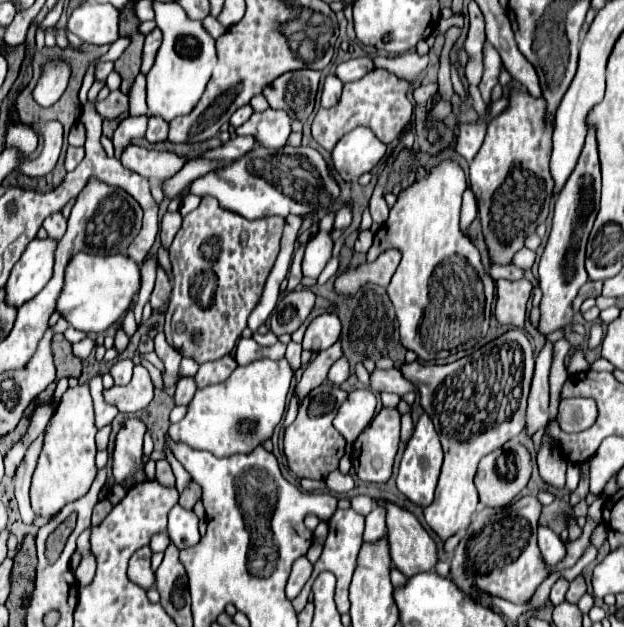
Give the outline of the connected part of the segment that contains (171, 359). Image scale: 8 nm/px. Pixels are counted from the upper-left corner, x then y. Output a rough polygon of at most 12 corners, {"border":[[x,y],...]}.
{"border":[[156,334],[154,350],[164,362],[162,378],[170,388],[178,382],[182,354]]}

